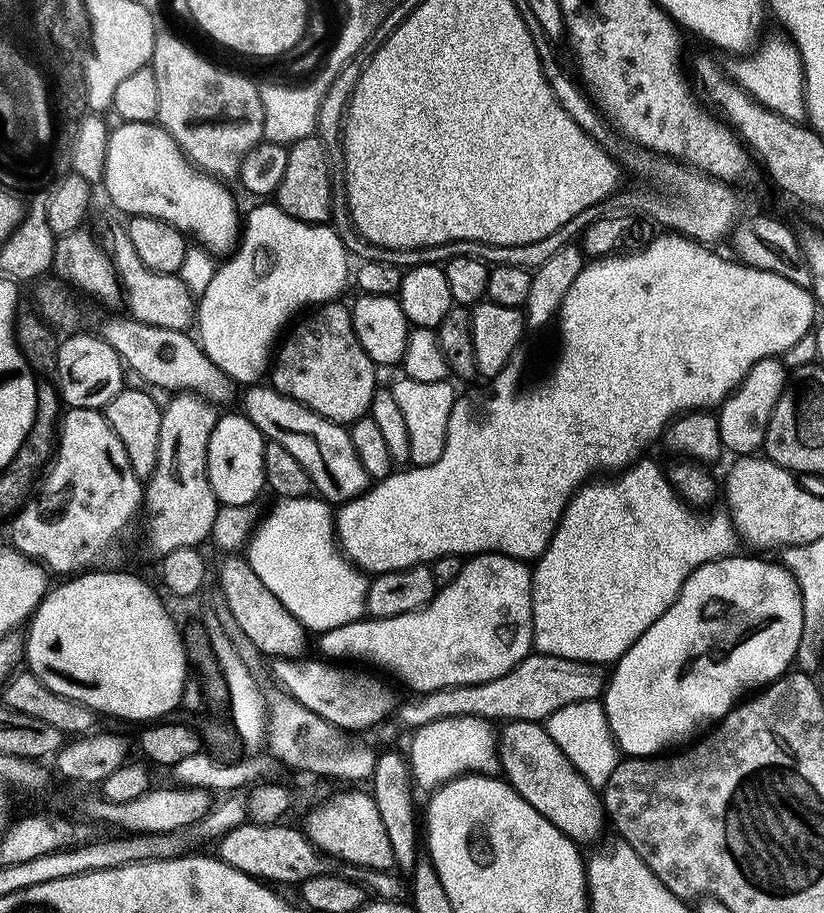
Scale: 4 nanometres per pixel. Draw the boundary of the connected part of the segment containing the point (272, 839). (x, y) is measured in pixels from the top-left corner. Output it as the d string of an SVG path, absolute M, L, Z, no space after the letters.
M245 822L225 836L220 837L215 845L215 855L222 862L242 870L242 874L254 877L255 880L267 882L272 886L280 884L305 884L315 876L326 876L333 871L332 857L320 852L308 840L308 835L299 827L291 828L287 822L258 824Z

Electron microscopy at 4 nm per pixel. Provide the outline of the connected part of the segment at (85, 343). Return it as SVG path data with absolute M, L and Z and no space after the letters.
M73 331L71 334L68 334L73 334L73 336L63 337L63 339L60 340L60 345L58 346L58 358L56 359L56 367L54 369L54 375L56 375L56 377L54 377L54 383L60 393L61 401L63 401L68 408L98 408L103 410L103 408L110 402L110 398L114 398L114 394L118 394L124 387L126 387L126 380L124 380L126 365L122 361L118 350L110 346L109 342L106 342L101 335L93 334L93 336L91 336L88 332L75 332L76 331Z

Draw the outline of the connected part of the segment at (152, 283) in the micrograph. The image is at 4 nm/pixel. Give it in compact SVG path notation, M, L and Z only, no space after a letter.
M123 227L110 229L102 236L102 240L112 258L112 265L116 268L123 303L128 303L126 312L129 317L152 327L164 327L174 331L185 331L193 327L197 305L194 303L193 294L180 280L179 275L150 270L150 266L146 266L146 262L138 258L138 253L134 251L134 246Z

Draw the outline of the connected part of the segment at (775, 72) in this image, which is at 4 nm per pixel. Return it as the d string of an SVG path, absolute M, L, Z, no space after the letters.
M780 36L765 37L752 53L735 59L738 61L730 67L730 72L733 80L760 104L786 118L800 120L807 115L804 102L804 64L791 39Z

